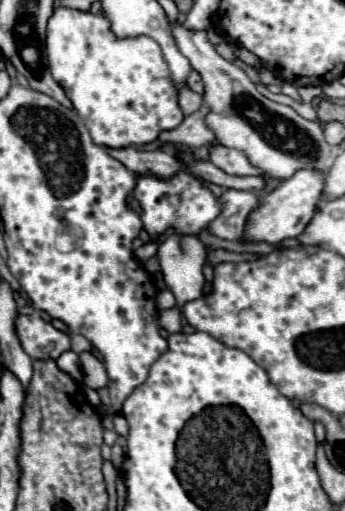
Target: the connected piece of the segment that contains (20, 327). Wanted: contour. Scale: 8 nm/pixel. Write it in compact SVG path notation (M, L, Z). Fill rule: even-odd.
M18 316L16 322L16 334L24 348L24 352L32 360L46 360L46 358L58 358L62 352L70 350L70 338L68 334L56 330L50 322L44 322L40 316ZM46 344L54 344L56 350L50 354L42 354L42 348Z

